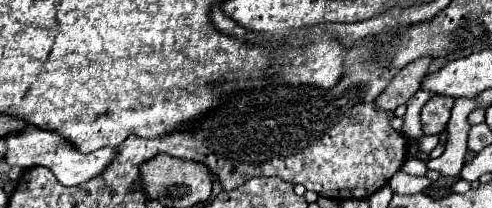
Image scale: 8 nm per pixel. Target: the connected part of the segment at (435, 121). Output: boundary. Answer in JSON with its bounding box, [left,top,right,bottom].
[421,95,455,135]

